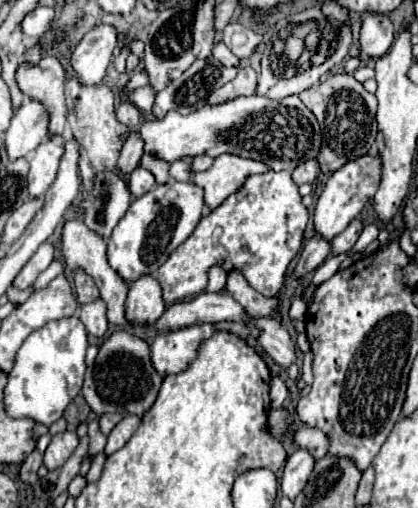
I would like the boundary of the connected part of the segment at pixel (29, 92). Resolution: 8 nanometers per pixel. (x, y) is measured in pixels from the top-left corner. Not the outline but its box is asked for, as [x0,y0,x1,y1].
[16,51,68,137]

